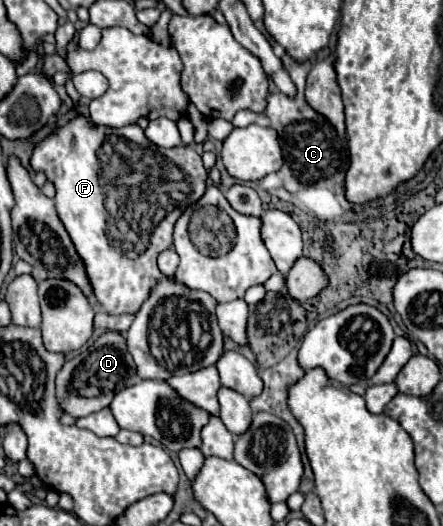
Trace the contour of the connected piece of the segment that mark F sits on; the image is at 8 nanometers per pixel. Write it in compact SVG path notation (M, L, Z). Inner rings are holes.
M78 115L34 147L32 169L44 171L56 187L56 211L64 223L76 253L80 255L94 299L108 315L136 313L150 289L162 277L156 259L172 245L172 229L178 217L206 191L206 171L200 155L188 147L160 149L144 137L138 125L122 129L92 127ZM106 209L174 209L154 229L134 231L132 243L112 245L106 227Z

